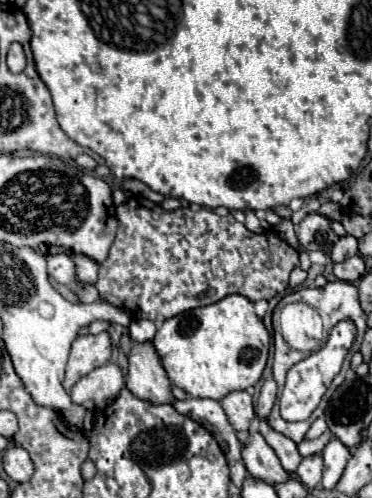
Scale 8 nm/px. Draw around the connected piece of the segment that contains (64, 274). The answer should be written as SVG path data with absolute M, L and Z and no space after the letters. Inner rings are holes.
M67 253L47 255L47 271L57 283L63 283L63 285L71 285L77 279L75 263Z

